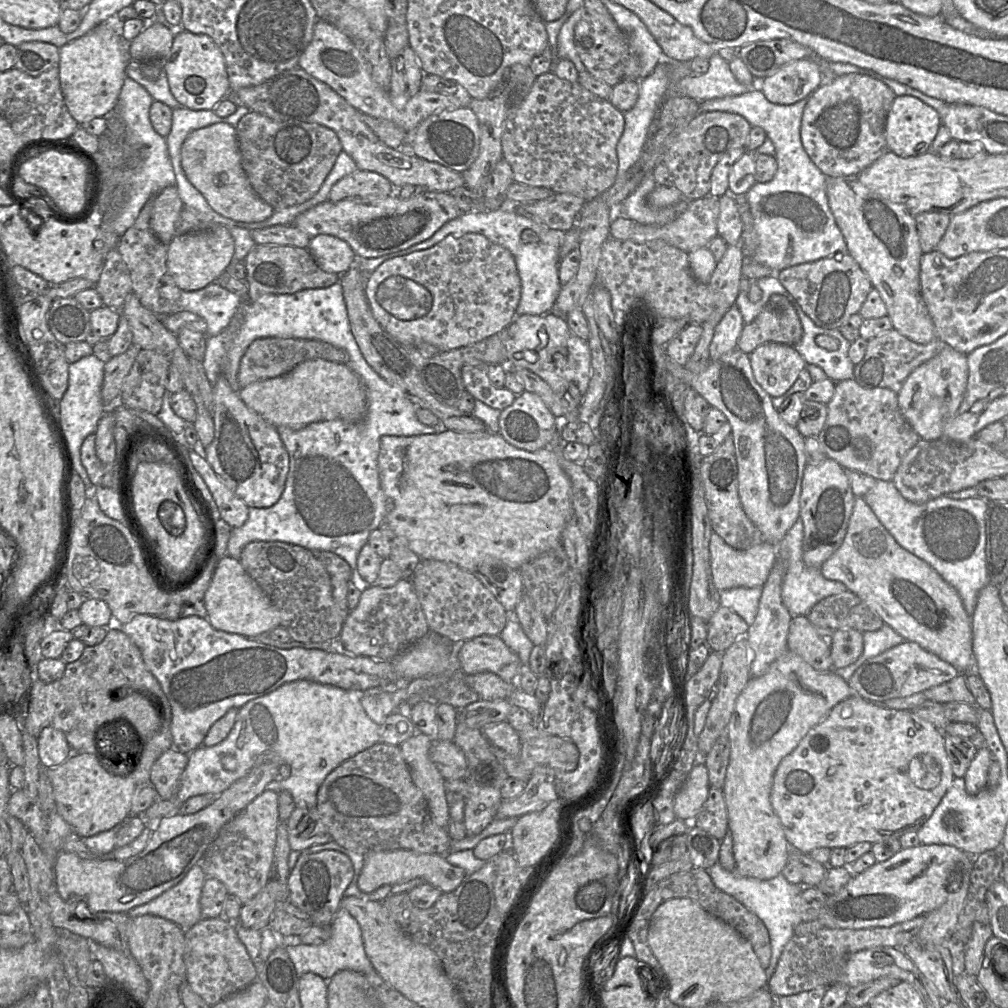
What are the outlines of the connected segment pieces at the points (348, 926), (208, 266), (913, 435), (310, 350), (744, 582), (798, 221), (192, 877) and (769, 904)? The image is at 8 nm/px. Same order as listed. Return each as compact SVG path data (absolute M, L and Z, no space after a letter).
M338 908L331 923L331 932L331 937L320 945L299 944L295 939L288 939L286 949L299 977L311 972L329 981L342 970L352 970L362 974L375 971L364 949L360 925L345 908Z
M214 224L202 231L195 231L175 237L168 244L167 272L182 291L200 290L226 271L235 253L235 243L228 226Z
M849 379L836 383L834 395L827 403L827 418L822 430L817 436L817 440L827 458L836 461L844 469L855 470L867 474L876 480L892 481L901 461L905 455L919 442L920 437L902 415L898 404L897 393L887 388L865 388L860 386L854 379Z
M278 337L258 338L249 345L240 360L237 381L239 386L243 388L256 381L287 374L300 363L313 359L324 359L336 363L347 364L349 361L349 354L342 348L338 348L320 340Z
M712 532L709 541L710 569L712 580L718 591L737 587L762 587L777 558L777 546L761 542L746 550L730 547L718 534Z
M754 89L738 96L699 102L700 112L702 113L721 111L744 117L751 127L762 128L774 145L775 158L778 165L774 178L768 183L756 182L745 194L745 198L749 203L754 228L758 237L758 246L753 260L760 265L770 268L775 274L788 267L814 262L835 255L848 254L844 237L829 207L826 193L827 177L812 162L802 145L800 128L807 101L808 98L805 98L791 105L773 104L768 101L762 91Z
M196 864L178 884L127 913L130 916L158 916L174 922L186 931L203 919L200 897L206 878L202 868Z
M719 862L705 871L716 888L743 904L749 911L758 916L767 928L771 945L770 964L766 969L768 982L775 971L784 947L794 937L795 927L802 922L794 911L794 899L801 893L804 886L791 884L781 873L770 880L744 877L736 871L725 870Z

